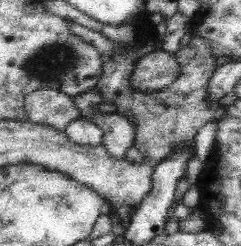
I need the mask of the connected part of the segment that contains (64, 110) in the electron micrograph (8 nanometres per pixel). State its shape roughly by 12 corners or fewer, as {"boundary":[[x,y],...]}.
{"boundary":[[53,89],[29,93],[27,121],[64,132],[75,100]]}

